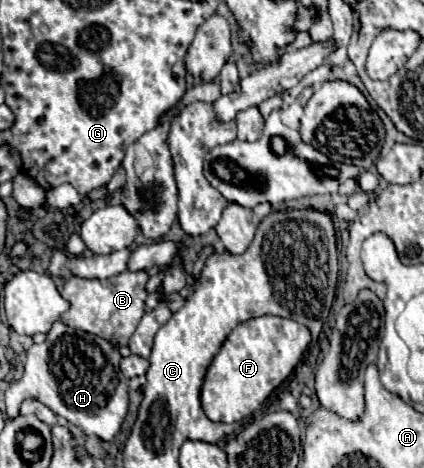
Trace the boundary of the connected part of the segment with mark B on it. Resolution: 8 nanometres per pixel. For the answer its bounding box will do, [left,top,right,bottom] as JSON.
[62,272,148,348]

